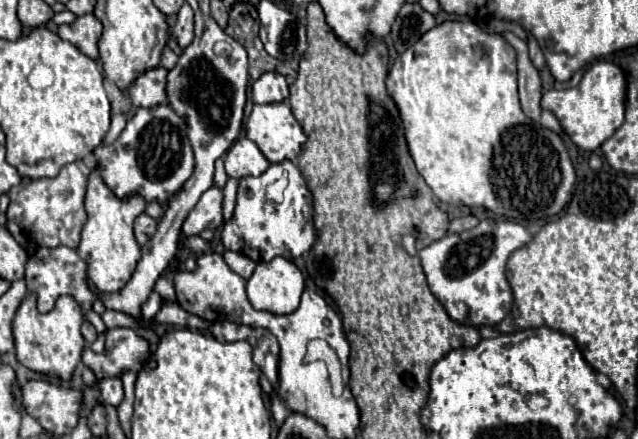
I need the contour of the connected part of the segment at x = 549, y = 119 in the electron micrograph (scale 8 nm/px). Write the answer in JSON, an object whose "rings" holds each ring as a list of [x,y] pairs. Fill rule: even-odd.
{"rings":[[[503,32],[503,38],[515,48],[517,52],[517,68],[519,68],[519,98],[521,98],[521,108],[525,112],[527,118],[531,118],[533,122],[553,130],[555,134],[561,134],[561,124],[557,122],[553,112],[547,112],[539,106],[541,102],[541,78],[539,72],[533,68],[533,64],[529,62],[527,56],[527,44],[517,38],[513,32]]]}

